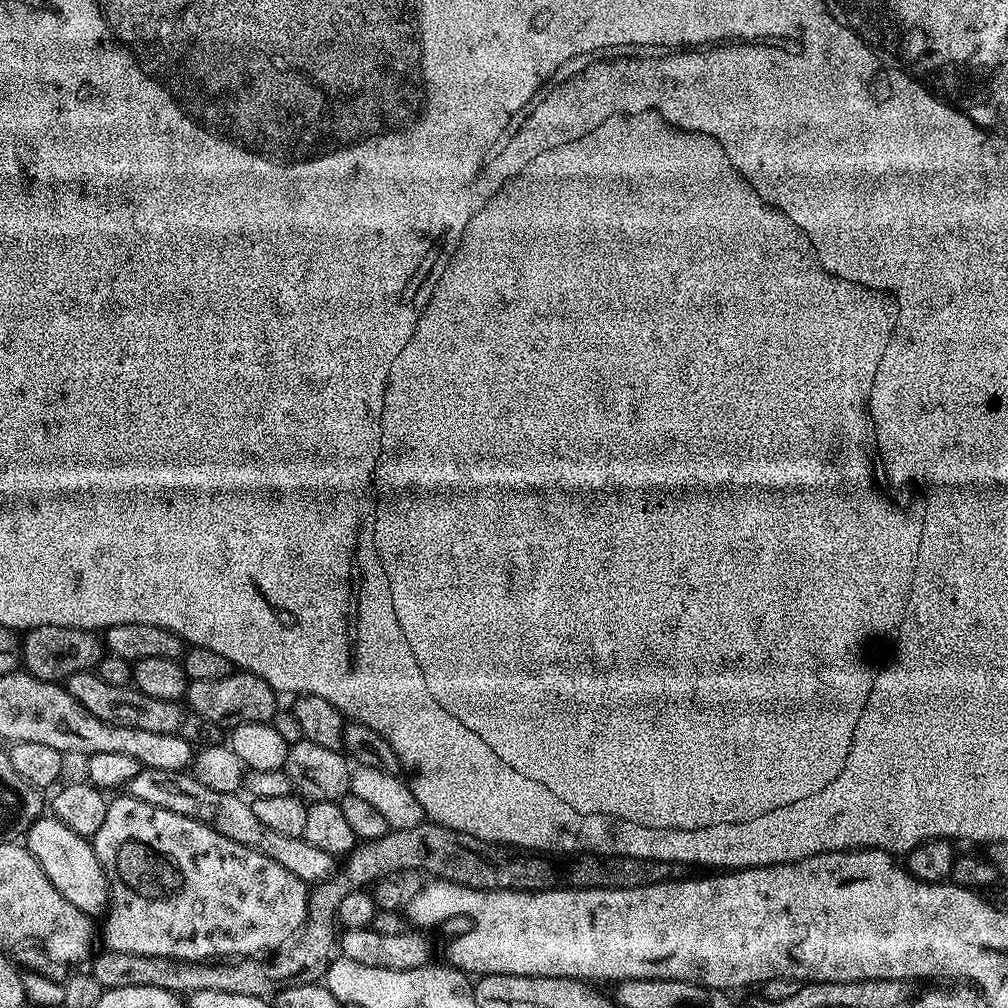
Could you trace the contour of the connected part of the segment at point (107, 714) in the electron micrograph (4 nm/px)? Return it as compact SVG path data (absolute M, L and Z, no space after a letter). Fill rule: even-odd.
M95 670L70 674L66 687L70 698L74 698L78 706L90 710L94 718L102 718L102 722L110 722L114 726L130 726L130 730L146 730L149 734L174 734L193 746L217 739L217 729L213 724L189 708L187 703L152 698L135 686L109 686L107 682L102 682L102 678L98 678Z

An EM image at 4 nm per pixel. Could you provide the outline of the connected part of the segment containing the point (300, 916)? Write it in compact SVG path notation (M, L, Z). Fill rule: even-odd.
M120 794L117 796L120 797L117 800L113 799L109 803L106 810L106 822L102 822L102 830L98 830L98 834L94 837L96 857L108 879L108 904L102 916L102 919L104 919L104 932L112 939L109 944L106 944L107 951L117 952L118 954L138 954L139 956L161 956L162 958L170 958L171 960L187 960L189 962L220 962L225 959L223 956L230 956L226 958L260 958L268 954L264 952L272 954L277 950L283 949L303 929L308 919L310 888L309 885L302 883L298 878L294 878L294 874L290 874L290 870L286 870L286 866L278 866L278 862L270 862L270 858L266 858L266 854L258 854L258 850L250 850L238 842L230 842L230 838L218 834L210 826L206 826L202 822L194 822L182 814L174 814L174 810L162 810L162 806L150 806L150 802L142 802L138 798L131 796L131 794Z

